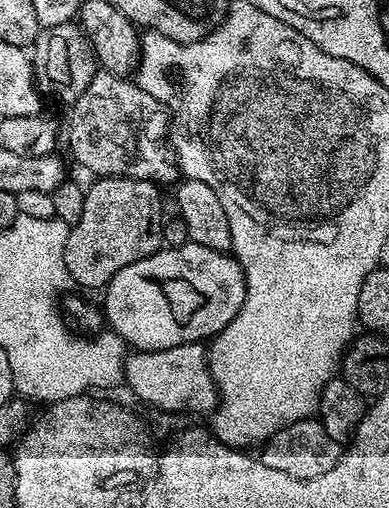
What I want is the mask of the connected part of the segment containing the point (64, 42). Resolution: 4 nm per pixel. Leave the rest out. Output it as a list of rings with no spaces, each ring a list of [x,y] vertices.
[[[67,20],[58,26],[42,29],[31,50],[35,86],[42,95],[53,93],[59,101],[71,104],[83,96],[87,84],[98,72],[97,57],[89,37],[76,21]]]

